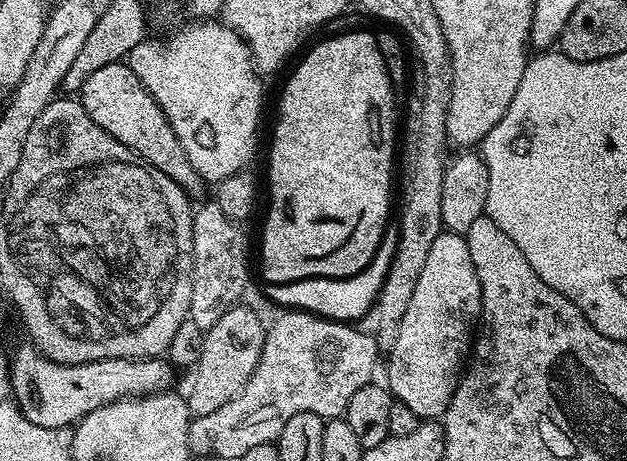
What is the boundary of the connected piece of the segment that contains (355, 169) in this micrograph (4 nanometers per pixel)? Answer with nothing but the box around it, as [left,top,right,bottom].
[261,29,395,285]

